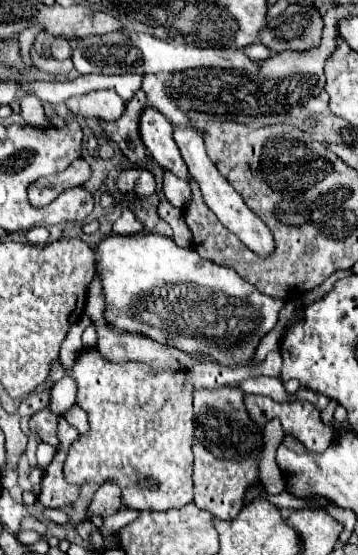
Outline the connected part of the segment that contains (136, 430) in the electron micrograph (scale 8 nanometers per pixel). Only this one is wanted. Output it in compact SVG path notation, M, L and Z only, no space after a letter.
M83 349L77 359L75 359L75 365L73 365L73 371L71 375L75 377L77 381L77 405L83 407L87 411L87 417L89 417L89 425L91 425L91 433L87 437L79 437L71 449L69 449L69 455L65 459L65 479L69 483L75 483L75 485L81 485L81 483L103 483L103 481L117 481L123 489L123 505L131 507L131 509L137 509L137 511L163 511L163 509L171 509L171 507L183 507L187 503L193 501L193 481L191 481L191 473L193 473L193 453L191 453L191 441L193 441L193 409L191 409L191 387L185 385L185 373L183 371L177 371L177 373L171 373L171 371L157 371L153 373L149 367L143 367L141 363L123 363L123 365L117 365L117 363L111 363L107 359L103 359L99 355L99 351L95 349Z

